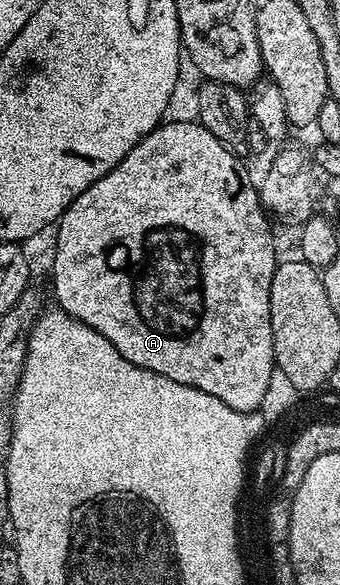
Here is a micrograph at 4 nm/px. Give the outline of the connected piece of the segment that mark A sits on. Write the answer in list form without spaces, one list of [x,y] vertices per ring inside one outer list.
[[[173,121],[162,123],[154,132],[147,134],[147,138],[143,138],[135,146],[135,150],[131,150],[131,154],[127,154],[127,158],[123,158],[123,162],[119,162],[119,166],[115,166],[115,170],[111,170],[107,174],[103,174],[103,178],[99,178],[99,182],[95,182],[91,186],[87,186],[87,190],[83,190],[83,194],[79,194],[79,198],[75,198],[75,202],[71,202],[71,206],[67,206],[67,210],[57,221],[55,231],[57,231],[57,245],[53,248],[53,296],[56,307],[62,312],[71,314],[79,322],[83,322],[87,326],[91,326],[91,330],[95,330],[99,334],[103,334],[103,338],[107,338],[111,342],[111,346],[115,346],[115,350],[119,350],[119,354],[123,354],[123,358],[127,358],[127,362],[135,362],[135,366],[143,366],[143,370],[151,370],[155,374],[163,374],[163,378],[171,378],[171,382],[183,382],[183,386],[191,386],[195,390],[203,390],[203,394],[211,394],[214,398],[219,398],[219,402],[224,402],[226,406],[231,406],[231,410],[239,410],[240,412],[254,412],[260,406],[263,396],[267,394],[268,386],[271,385],[272,374],[275,371],[273,363],[273,335],[271,334],[271,278],[275,274],[279,263],[279,255],[273,249],[273,232],[269,229],[270,217],[267,215],[265,208],[262,207],[260,198],[258,198],[255,190],[248,180],[246,165],[242,163],[234,152],[227,150],[219,142],[219,138],[215,138],[215,134],[211,134],[211,130],[207,130],[198,121]]]

